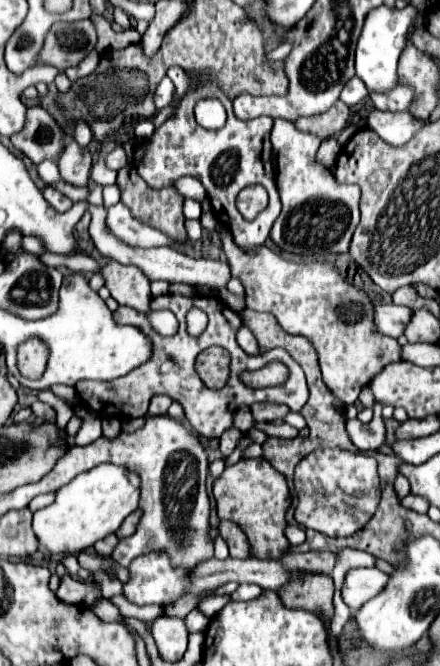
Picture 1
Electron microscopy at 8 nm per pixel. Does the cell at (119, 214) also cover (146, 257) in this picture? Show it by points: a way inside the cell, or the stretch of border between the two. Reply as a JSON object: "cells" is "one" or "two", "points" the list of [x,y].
{"cells":"two","points":[[107,209],[105,225],[108,233],[124,242],[125,245],[140,248],[174,247]]}

